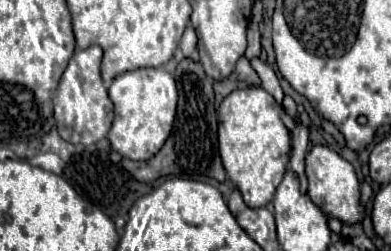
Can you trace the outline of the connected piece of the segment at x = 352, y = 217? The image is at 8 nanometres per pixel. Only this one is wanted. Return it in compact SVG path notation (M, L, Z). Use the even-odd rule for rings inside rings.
M313 146L305 156L305 176L309 180L309 198L327 214L339 218L343 224L355 224L363 220L363 208L359 206L359 180L353 166L331 152L327 146Z

